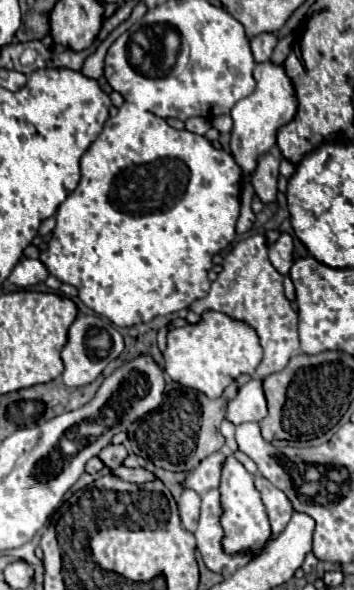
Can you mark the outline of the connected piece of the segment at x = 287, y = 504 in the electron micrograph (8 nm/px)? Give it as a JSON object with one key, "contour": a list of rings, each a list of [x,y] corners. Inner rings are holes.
{"contour":[[[261,474],[255,476],[255,488],[259,490],[261,500],[267,508],[267,516],[269,516],[269,524],[271,524],[271,538],[267,540],[267,544],[269,544],[285,530],[285,526],[291,520],[295,510],[291,506],[291,500],[277,486],[267,482],[267,478],[263,478]]]}

